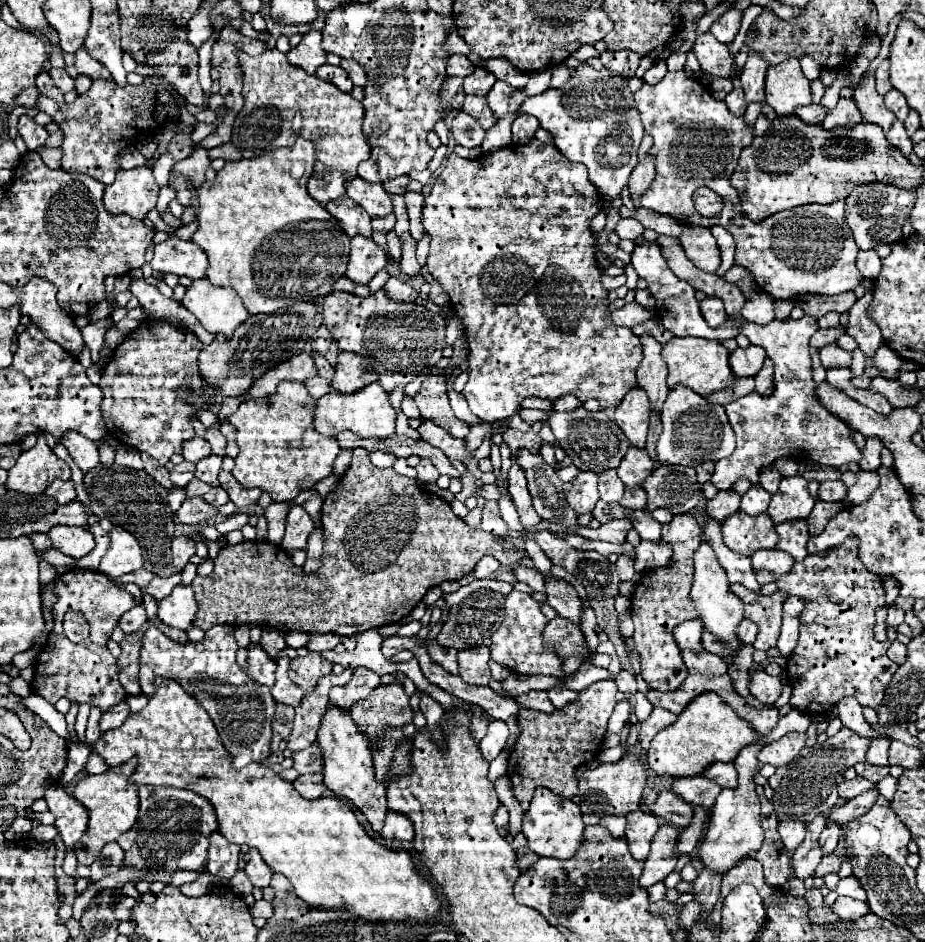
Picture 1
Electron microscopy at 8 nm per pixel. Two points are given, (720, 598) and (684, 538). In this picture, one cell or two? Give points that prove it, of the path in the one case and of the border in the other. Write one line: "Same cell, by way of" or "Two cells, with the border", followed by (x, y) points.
Two cells, with the border (700, 620), (700, 613), (692, 602), (690, 592), (694, 581), (694, 554), (699, 545), (704, 542)

